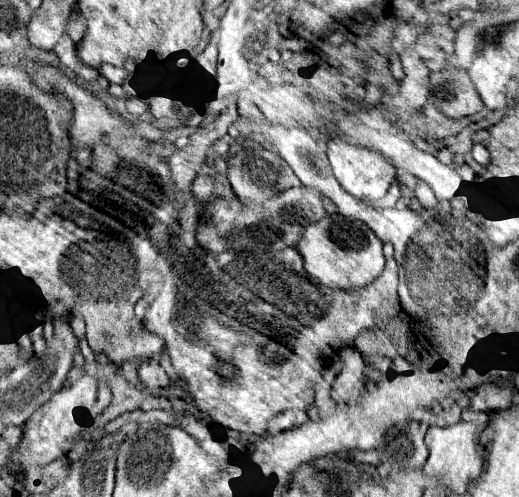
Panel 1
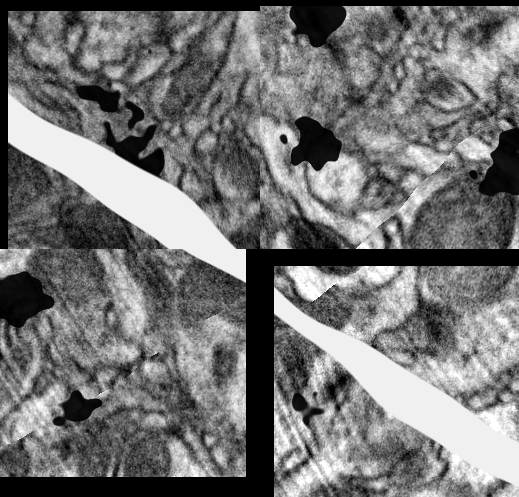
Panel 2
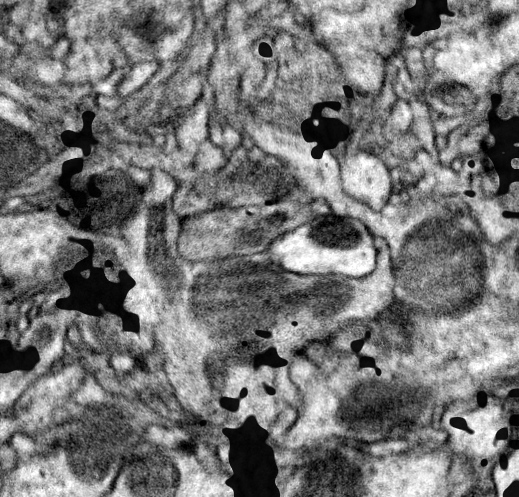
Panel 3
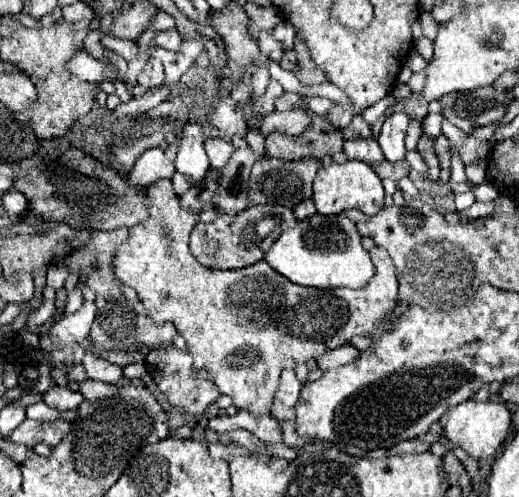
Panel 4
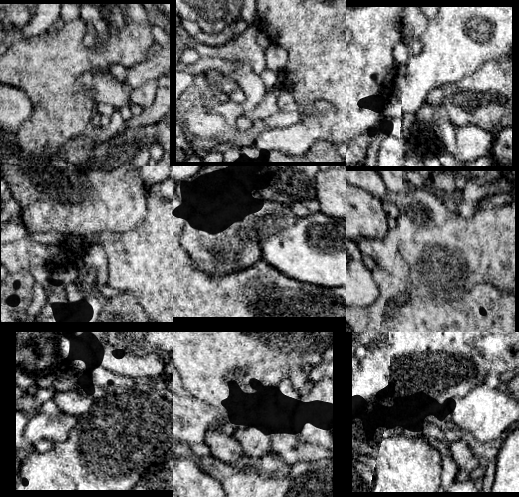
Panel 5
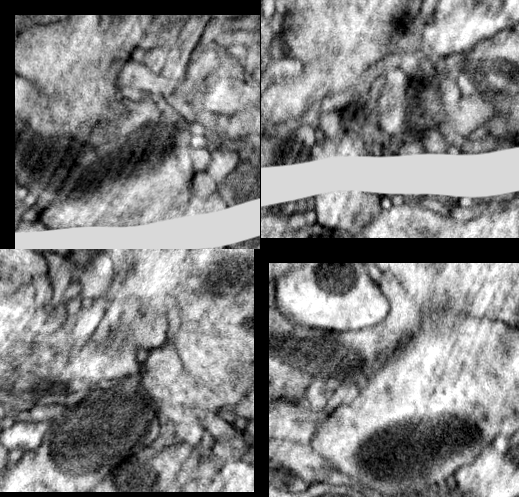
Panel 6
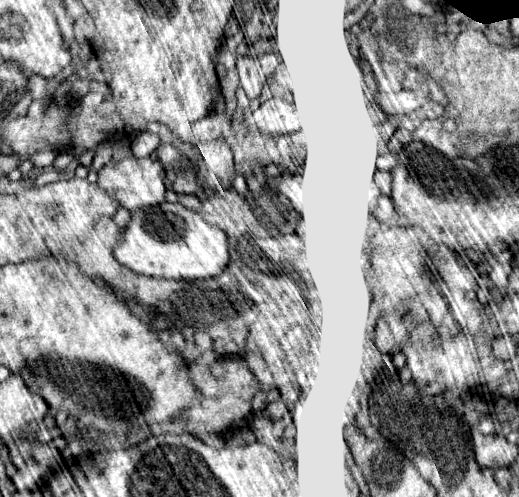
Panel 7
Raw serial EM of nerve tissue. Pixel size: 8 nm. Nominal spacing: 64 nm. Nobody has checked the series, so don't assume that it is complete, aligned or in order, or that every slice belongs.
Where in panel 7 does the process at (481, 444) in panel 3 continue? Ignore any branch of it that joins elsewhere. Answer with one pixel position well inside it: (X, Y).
(4, 406)

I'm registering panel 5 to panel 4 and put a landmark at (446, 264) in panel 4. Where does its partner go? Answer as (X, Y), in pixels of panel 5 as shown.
(447, 262)

